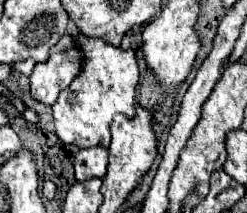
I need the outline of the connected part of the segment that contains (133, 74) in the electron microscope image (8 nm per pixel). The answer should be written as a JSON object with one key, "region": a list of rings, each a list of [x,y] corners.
{"region":[[[76,34],[78,48],[84,54],[84,68],[72,84],[60,92],[58,100],[52,104],[52,114],[56,118],[56,134],[64,144],[72,144],[80,150],[92,146],[110,146],[110,124],[116,114],[134,118],[136,114],[136,86],[138,86],[138,64],[134,50],[120,50],[106,44],[100,38],[86,38]]]}

